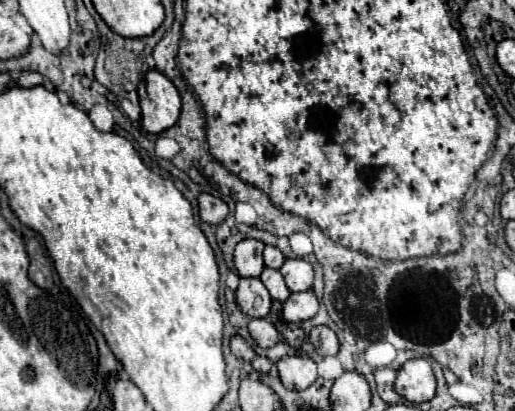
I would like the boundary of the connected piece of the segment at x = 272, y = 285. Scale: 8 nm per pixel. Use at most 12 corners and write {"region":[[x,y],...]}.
{"region":[[265,268],[259,276],[271,298],[285,302],[289,288],[279,270]]}

